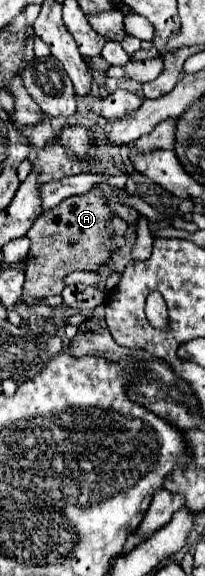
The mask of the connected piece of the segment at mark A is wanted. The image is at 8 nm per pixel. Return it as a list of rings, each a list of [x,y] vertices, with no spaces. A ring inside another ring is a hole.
[[[90,190],[86,194],[80,194],[80,196],[70,196],[70,198],[62,200],[58,206],[44,210],[40,220],[36,220],[26,234],[32,240],[32,248],[30,248],[28,258],[26,258],[28,268],[26,268],[24,294],[30,294],[34,298],[46,298],[52,294],[60,294],[64,290],[64,278],[70,272],[102,268],[108,262],[108,258],[112,256],[112,252],[126,244],[126,240],[124,240],[126,230],[128,230],[128,224],[118,214],[114,214],[110,210],[108,198],[100,190]]]

